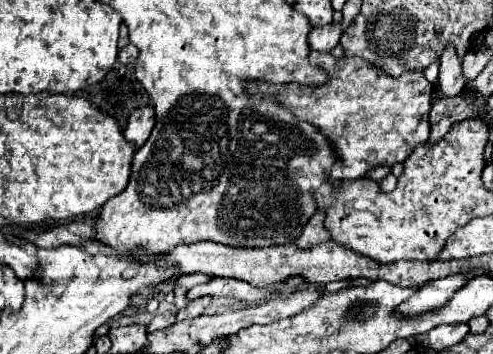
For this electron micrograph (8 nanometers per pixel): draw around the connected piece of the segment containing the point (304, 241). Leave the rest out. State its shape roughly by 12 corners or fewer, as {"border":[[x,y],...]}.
{"border":[[315,212],[295,238],[297,248],[313,248],[329,240],[323,214]]}

